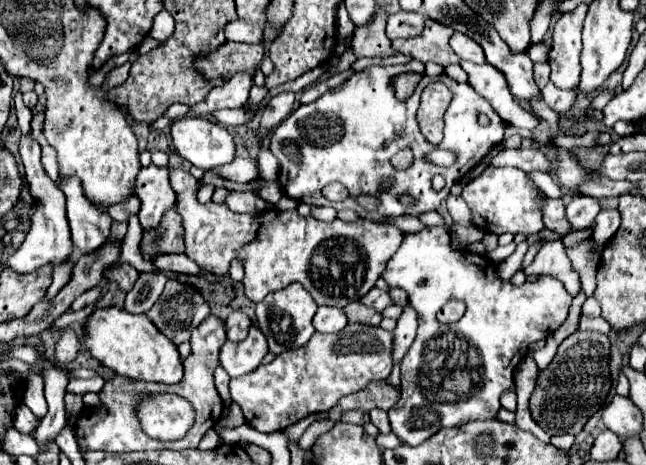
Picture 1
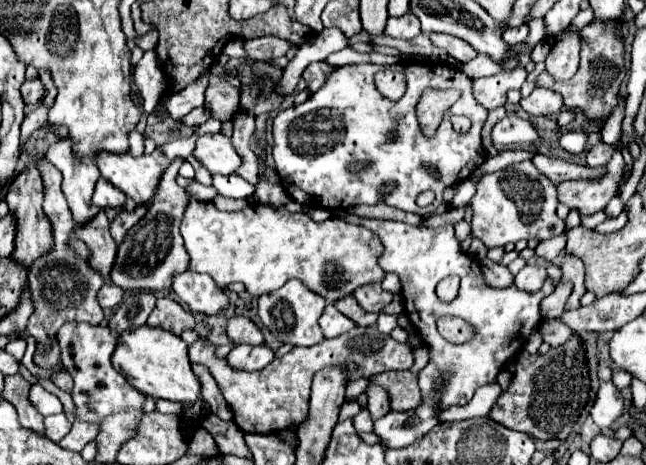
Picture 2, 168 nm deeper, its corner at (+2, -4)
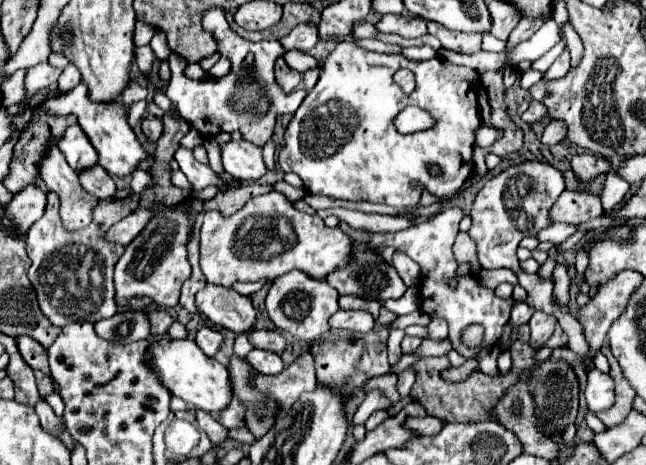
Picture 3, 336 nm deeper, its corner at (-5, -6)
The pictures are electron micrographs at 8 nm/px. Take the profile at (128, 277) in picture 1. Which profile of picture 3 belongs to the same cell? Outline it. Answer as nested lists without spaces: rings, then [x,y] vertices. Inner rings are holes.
[[[51,147],[47,157],[41,161],[41,179],[47,185],[47,189],[55,191],[61,199],[61,219],[65,227],[87,227],[93,219],[93,207],[97,207],[97,199],[93,195],[89,195],[81,183],[77,183],[77,175],[69,169],[63,153],[57,147]]]

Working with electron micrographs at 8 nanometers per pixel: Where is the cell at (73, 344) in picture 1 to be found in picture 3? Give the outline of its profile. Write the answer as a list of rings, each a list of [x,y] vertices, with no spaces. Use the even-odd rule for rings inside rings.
[[[121,189],[95,207],[95,217],[89,227],[67,231],[59,215],[59,197],[49,191],[45,215],[37,223],[33,223],[25,237],[25,243],[27,255],[33,261],[33,265],[29,267],[29,281],[37,293],[41,313],[53,325],[63,327],[65,323],[81,319],[97,323],[117,313],[117,301],[113,295],[113,267],[121,257],[123,247],[103,241],[103,233],[117,221],[131,215],[137,205],[139,195],[135,195],[131,189]]]

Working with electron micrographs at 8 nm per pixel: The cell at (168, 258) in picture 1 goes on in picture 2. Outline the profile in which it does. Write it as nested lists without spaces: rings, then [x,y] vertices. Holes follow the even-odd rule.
[[[190,269],[174,277],[174,293],[190,307],[190,311],[202,315],[220,315],[230,305],[224,289],[220,289],[214,279]]]

